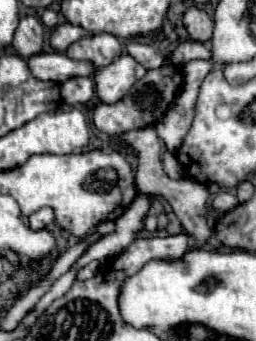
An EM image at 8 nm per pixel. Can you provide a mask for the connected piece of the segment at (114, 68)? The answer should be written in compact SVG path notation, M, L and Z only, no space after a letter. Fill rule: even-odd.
M122 54L110 66L94 74L96 94L104 104L116 104L128 94L128 90L136 82L134 68L136 68L136 60L130 54Z

